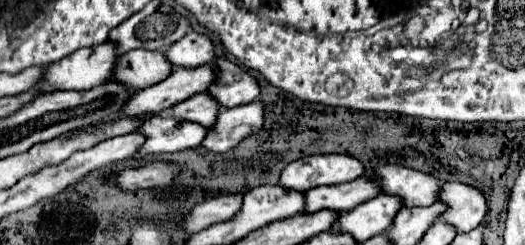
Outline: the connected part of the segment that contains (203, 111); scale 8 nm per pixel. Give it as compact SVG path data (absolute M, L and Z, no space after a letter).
M207 92L203 94L195 94L185 102L179 102L173 106L173 116L177 118L185 118L191 122L199 122L207 128L213 126L213 122L217 122L217 114L219 114L221 106L217 106L215 98Z

